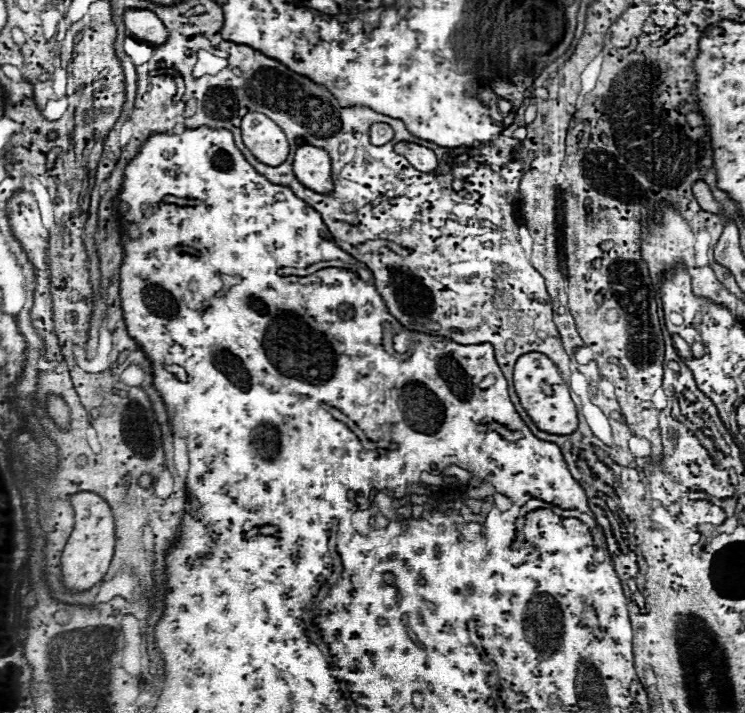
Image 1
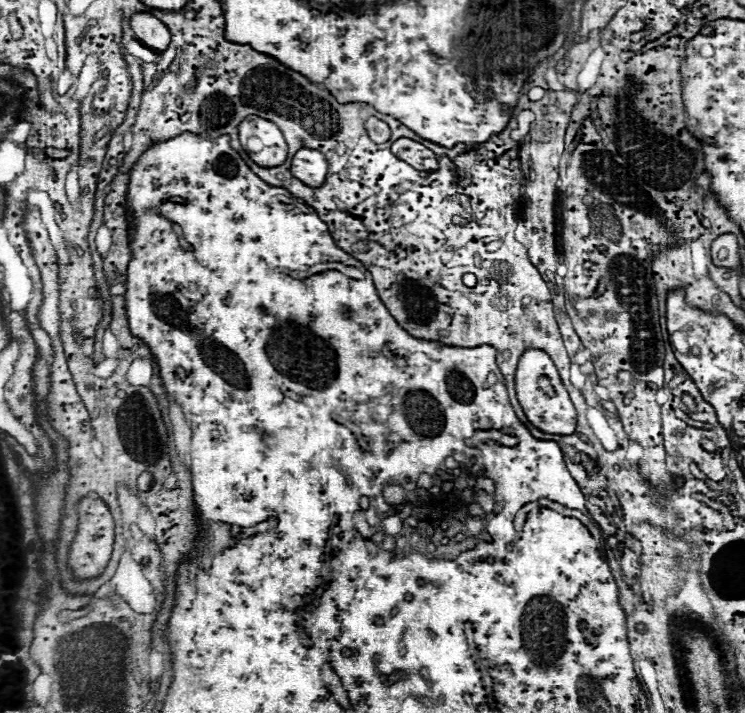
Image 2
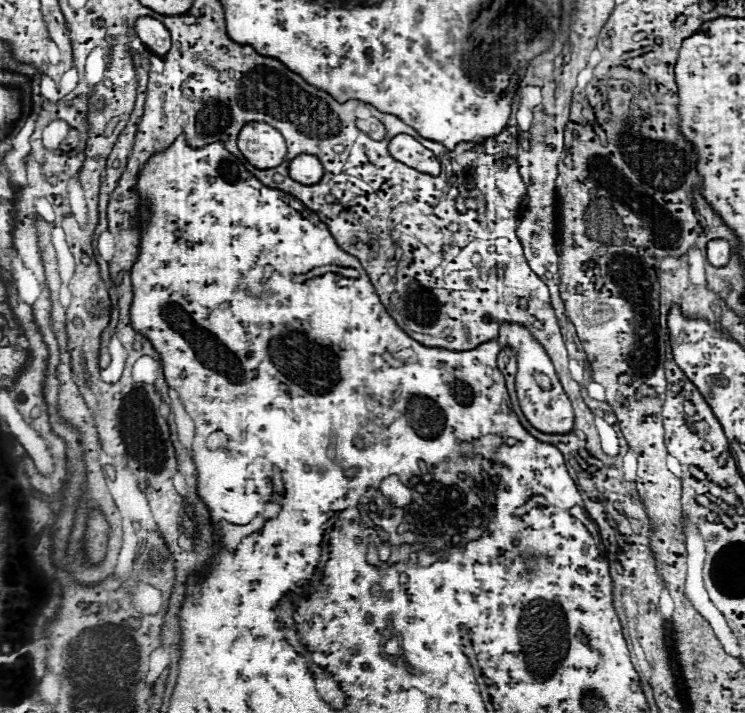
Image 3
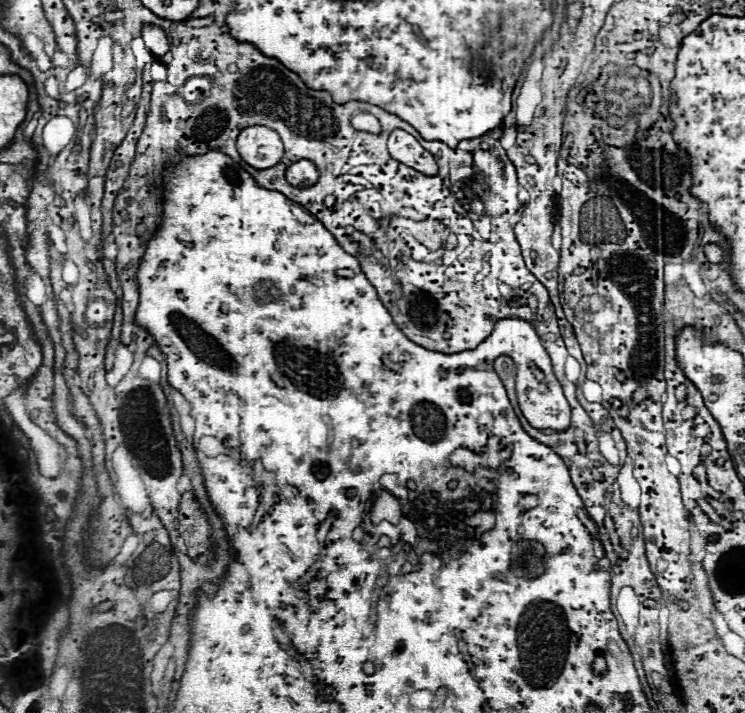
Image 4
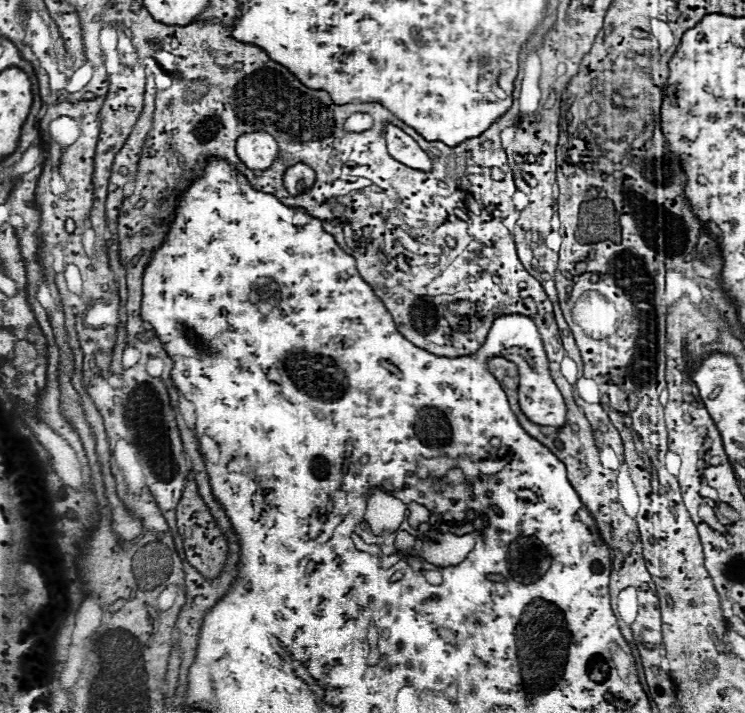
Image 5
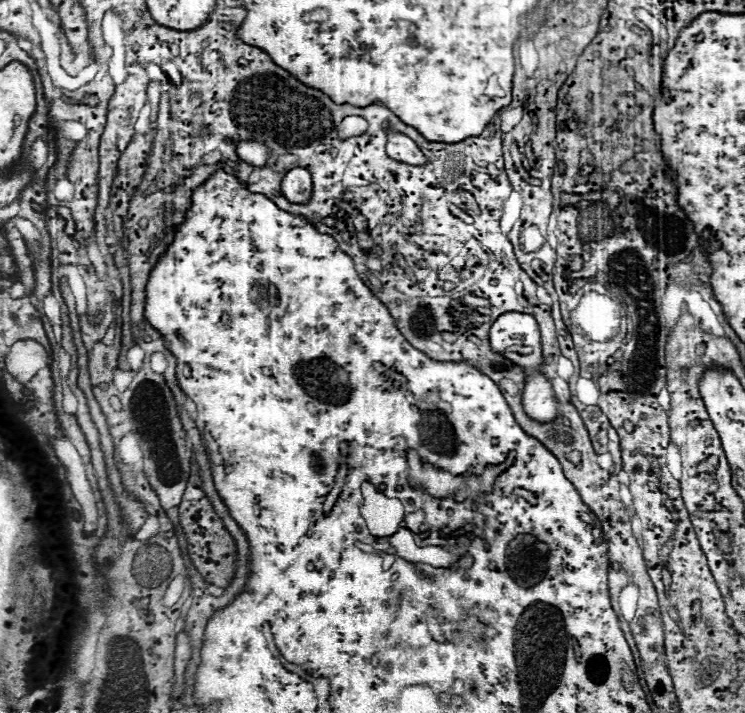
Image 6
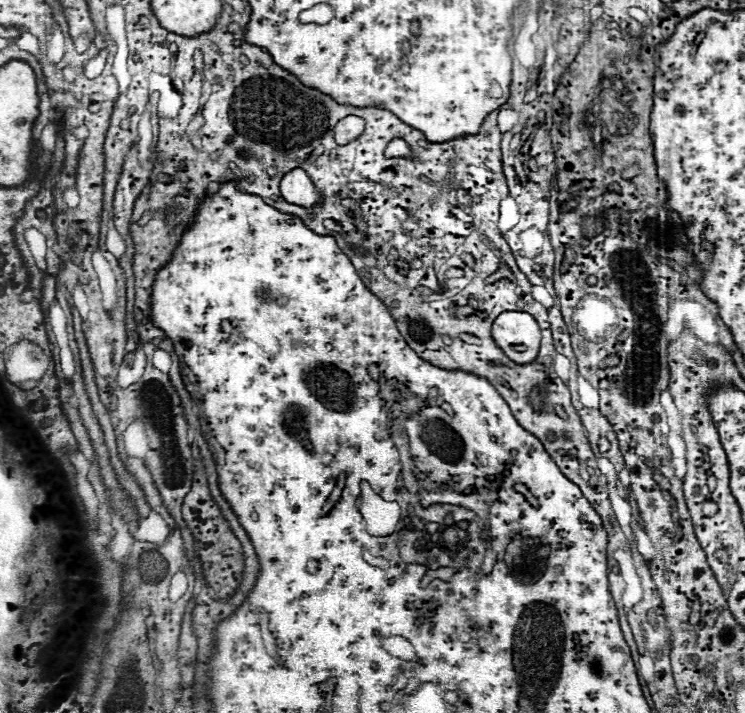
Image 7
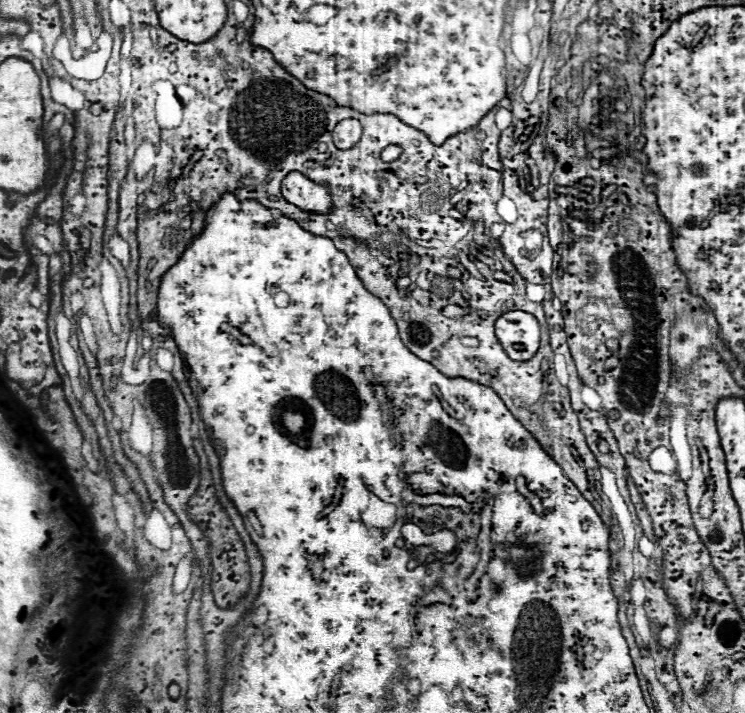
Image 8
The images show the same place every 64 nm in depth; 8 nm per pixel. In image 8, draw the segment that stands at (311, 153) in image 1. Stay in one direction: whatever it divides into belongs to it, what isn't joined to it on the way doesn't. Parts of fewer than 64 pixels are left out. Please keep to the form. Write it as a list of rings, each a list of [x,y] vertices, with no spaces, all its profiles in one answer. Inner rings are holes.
[[[290,172],[282,180],[282,196],[296,204],[298,208],[304,208],[308,212],[330,212],[332,210],[332,198],[326,186],[312,182],[302,172]]]

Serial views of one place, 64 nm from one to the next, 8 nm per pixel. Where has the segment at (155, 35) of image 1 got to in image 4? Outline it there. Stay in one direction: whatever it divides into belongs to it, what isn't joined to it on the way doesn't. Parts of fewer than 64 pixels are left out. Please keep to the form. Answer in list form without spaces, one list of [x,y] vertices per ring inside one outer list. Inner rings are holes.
[[[144,24],[142,26],[142,40],[146,42],[148,50],[154,56],[164,56],[170,50],[170,42],[166,38],[166,32],[156,24]]]

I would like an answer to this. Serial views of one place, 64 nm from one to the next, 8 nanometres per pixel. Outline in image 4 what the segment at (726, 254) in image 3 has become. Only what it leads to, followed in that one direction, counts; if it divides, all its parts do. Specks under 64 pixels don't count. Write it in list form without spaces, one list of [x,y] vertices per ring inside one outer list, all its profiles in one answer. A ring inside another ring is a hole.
[[[708,244],[704,248],[704,252],[706,252],[706,258],[710,264],[720,264],[724,258],[724,248],[720,244]]]

